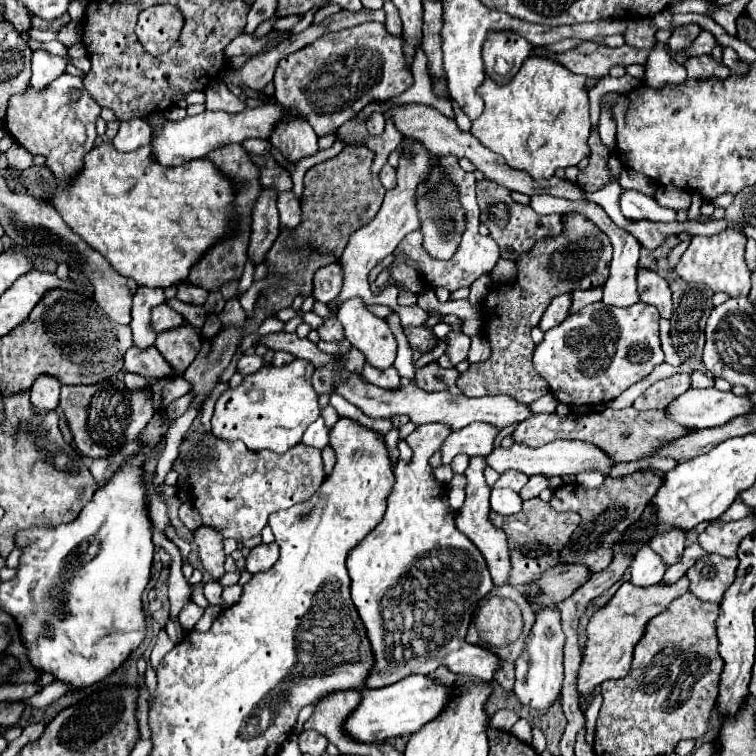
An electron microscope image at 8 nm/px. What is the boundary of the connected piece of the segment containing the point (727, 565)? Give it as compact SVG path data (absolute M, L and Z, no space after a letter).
M706 554L686 572L690 580L690 592L700 600L720 602L726 586L734 582L738 558L726 558L720 554Z

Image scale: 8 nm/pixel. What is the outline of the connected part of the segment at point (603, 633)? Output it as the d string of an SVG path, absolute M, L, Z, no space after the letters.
M682 576L676 584L654 584L650 588L636 588L630 582L624 582L614 598L604 606L594 612L594 616L588 622L586 628L586 644L582 648L582 662L578 670L578 680L576 680L576 690L580 694L580 704L586 702L594 688L600 686L604 680L616 680L624 678L630 672L630 662L632 662L632 650L638 644L638 640L644 634L644 626L650 618L660 614L670 606L672 600L688 592L688 580Z

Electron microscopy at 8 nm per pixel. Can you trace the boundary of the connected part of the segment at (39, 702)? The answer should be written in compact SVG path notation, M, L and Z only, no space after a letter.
M52 682L50 686L44 686L40 692L36 692L34 696L30 696L28 700L24 700L24 706L28 706L28 708L44 708L44 706L48 706L52 700L62 698L66 692L68 692L66 684L62 684L62 682Z

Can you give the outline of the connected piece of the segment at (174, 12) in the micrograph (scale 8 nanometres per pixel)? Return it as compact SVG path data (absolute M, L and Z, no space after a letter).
M171 4L156 5L147 8L138 20L138 40L152 56L164 54L178 40L184 18L180 10Z

